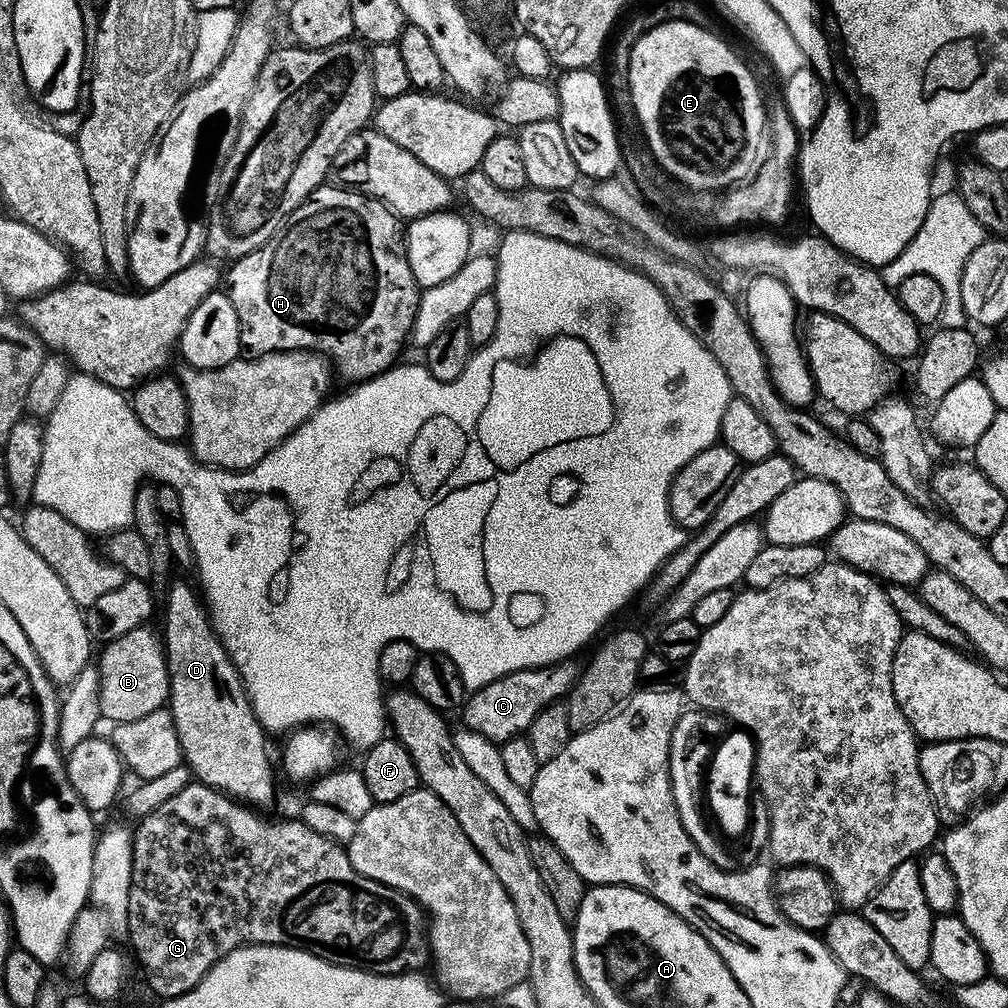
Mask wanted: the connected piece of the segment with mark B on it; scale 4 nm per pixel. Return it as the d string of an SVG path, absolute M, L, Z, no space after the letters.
M152 626L135 628L122 638L109 640L100 656L100 715L113 725L146 718L168 703L168 659L164 657L161 633Z

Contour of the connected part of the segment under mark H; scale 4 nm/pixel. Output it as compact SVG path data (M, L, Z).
M325 182L315 188L303 204L299 204L283 222L278 231L261 246L250 254L231 261L226 272L226 291L234 310L238 314L240 323L240 347L252 356L265 356L267 352L319 352L334 365L335 371L348 382L363 382L372 380L387 372L401 359L400 351L404 343L409 343L414 326L414 318L418 314L421 287L416 283L414 270L410 270L408 261L408 246L406 243L406 228L401 217L397 216L387 204L381 200L373 200L371 196L364 196L360 192L353 192L350 188L337 186L332 182Z

